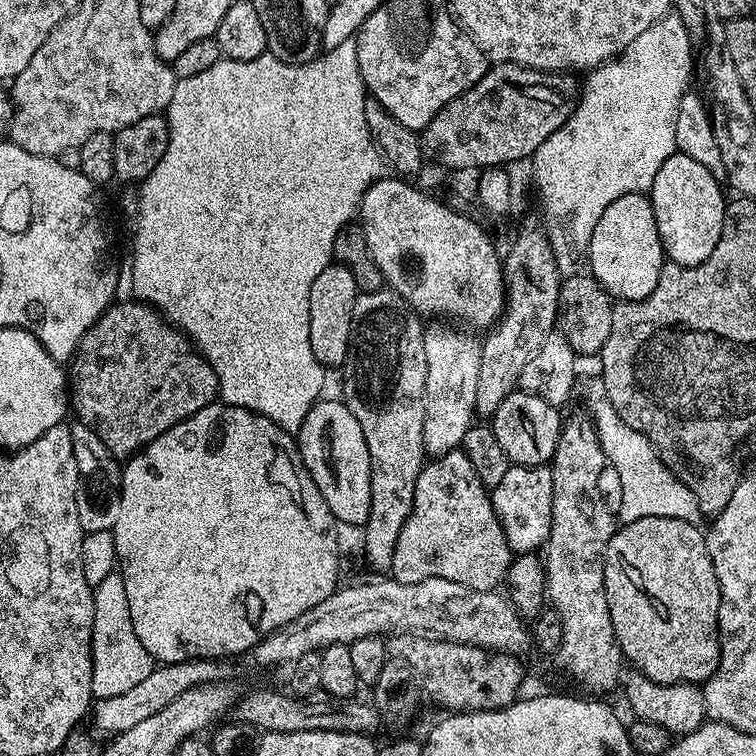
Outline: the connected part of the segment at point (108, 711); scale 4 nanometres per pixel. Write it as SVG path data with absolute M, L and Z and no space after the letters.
M219 659L214 660L187 660L177 664L160 664L152 669L138 686L131 687L124 694L117 694L114 697L97 699L90 709L90 721L92 720L93 728L101 732L105 738L113 738L124 731L133 729L145 718L151 718L153 714L158 714L162 706L170 706L178 694L186 694L186 690L191 688L200 688L204 684L216 684L220 680L229 682L235 681L235 676L240 676L244 668L240 662L221 662Z

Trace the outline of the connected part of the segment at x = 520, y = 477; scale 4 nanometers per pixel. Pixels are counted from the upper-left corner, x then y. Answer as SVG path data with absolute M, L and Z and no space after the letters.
M509 466L502 482L491 489L492 505L508 539L508 547L516 554L532 554L543 549L552 529L552 469Z

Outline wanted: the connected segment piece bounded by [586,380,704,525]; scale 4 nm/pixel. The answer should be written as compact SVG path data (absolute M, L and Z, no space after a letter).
M596 380L591 386L586 394L586 402L586 410L598 434L605 461L619 478L620 502L616 505L617 519L621 523L628 523L638 521L639 518L668 517L699 525L704 515L694 492L661 462L656 448L640 431L626 425L625 420L609 402L608 396L604 394L601 381Z

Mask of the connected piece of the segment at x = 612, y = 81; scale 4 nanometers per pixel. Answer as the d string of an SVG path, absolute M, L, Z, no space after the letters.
M675 14L663 16L661 20L654 22L654 26L650 26L650 30L638 34L638 38L634 38L630 47L621 52L616 59L591 69L583 77L585 80L582 80L582 91L577 99L576 109L570 114L570 118L565 124L558 126L558 130L554 130L554 134L550 134L550 138L546 138L546 142L542 142L542 146L538 146L536 153L530 157L532 172L536 175L536 188L540 191L541 202L544 203L542 225L546 238L549 239L550 246L553 248L554 260L557 262L561 277L575 276L581 271L588 255L590 234L594 234L594 226L598 226L598 218L602 218L606 206L610 206L610 202L614 202L614 198L622 198L622 194L651 193L654 177L658 175L662 162L666 162L666 158L670 158L677 152L676 139L674 138L674 118L678 118L678 104L682 102L682 98L690 90L691 84L688 83L692 80L692 40L688 36L691 36L690 29L684 25L680 16Z

